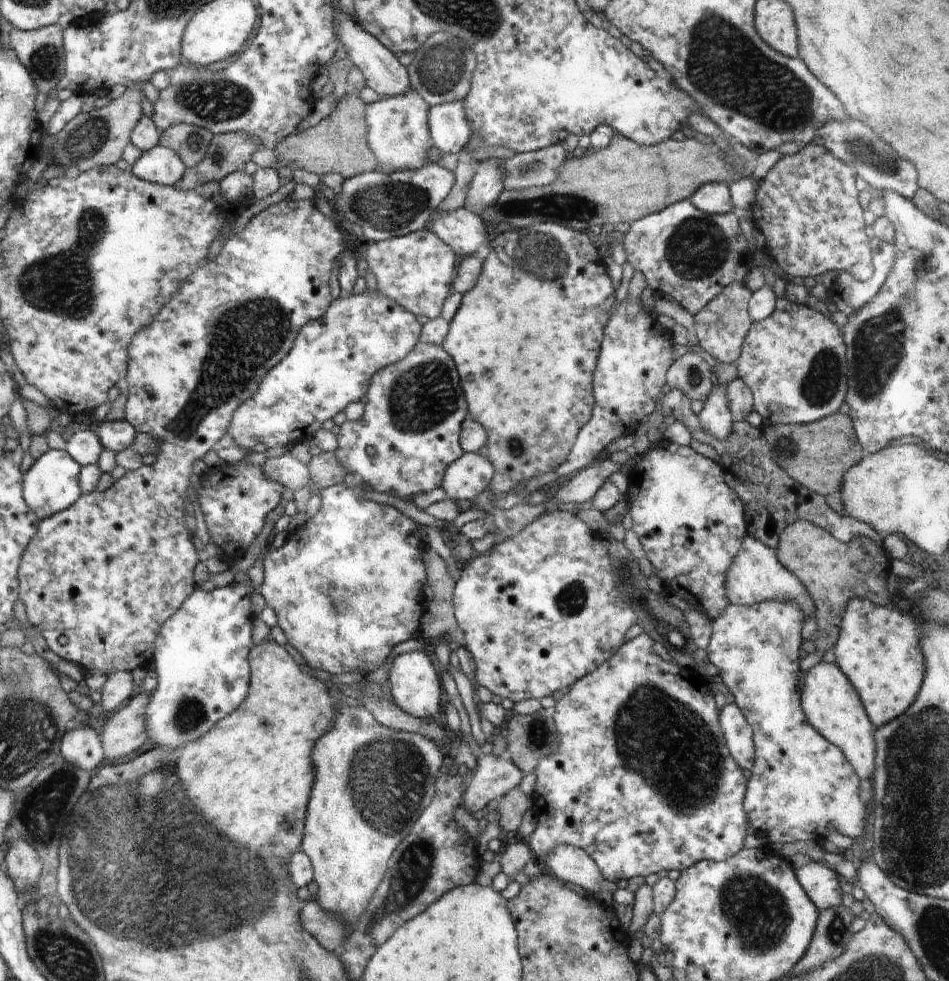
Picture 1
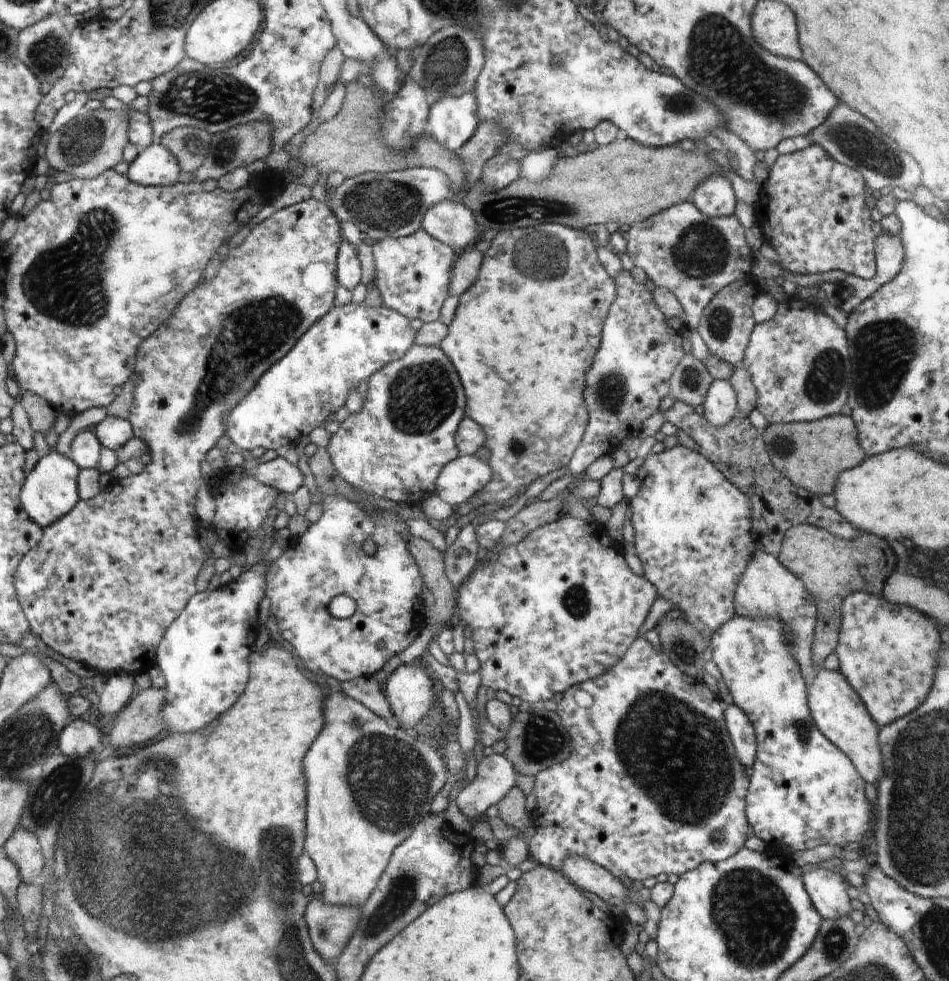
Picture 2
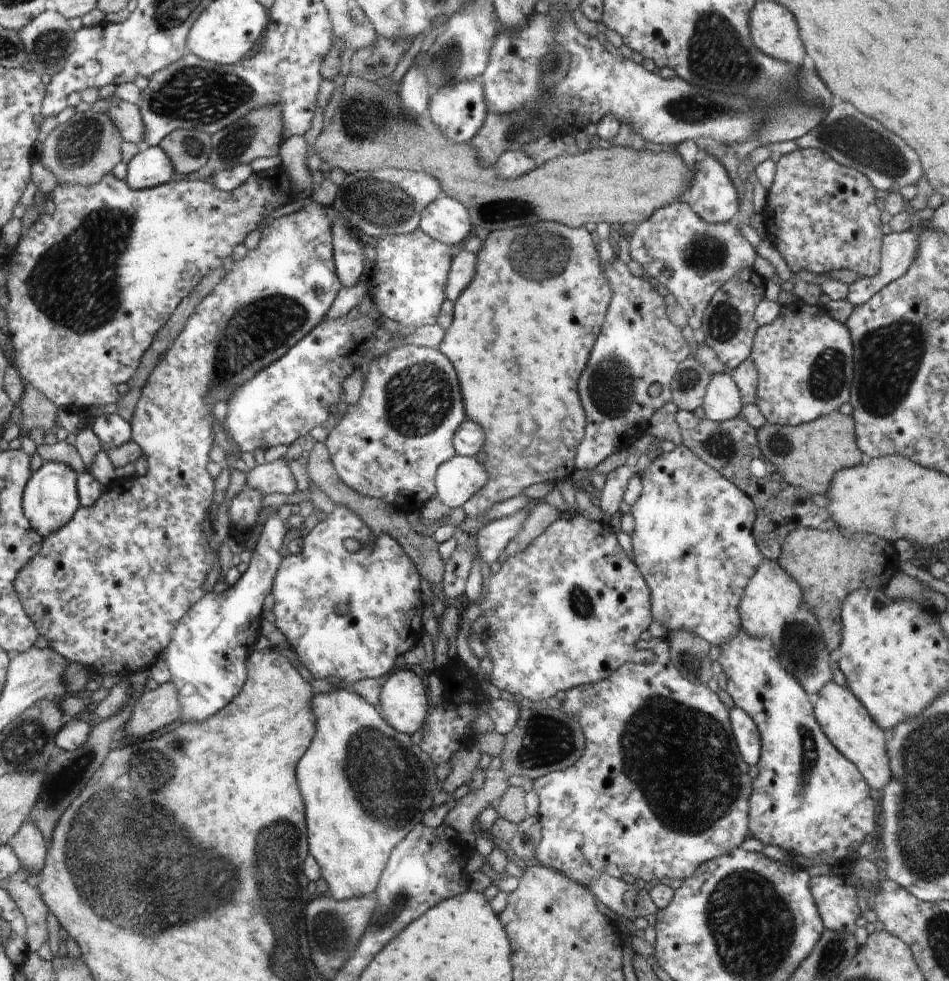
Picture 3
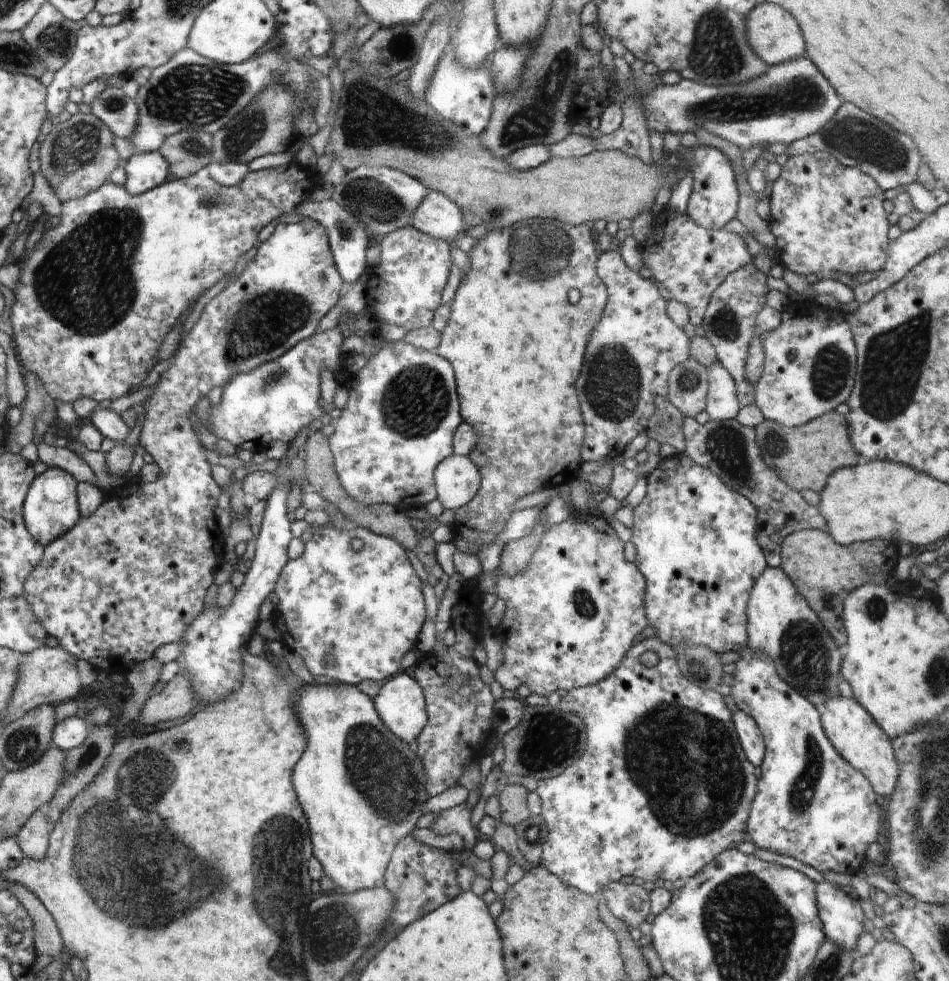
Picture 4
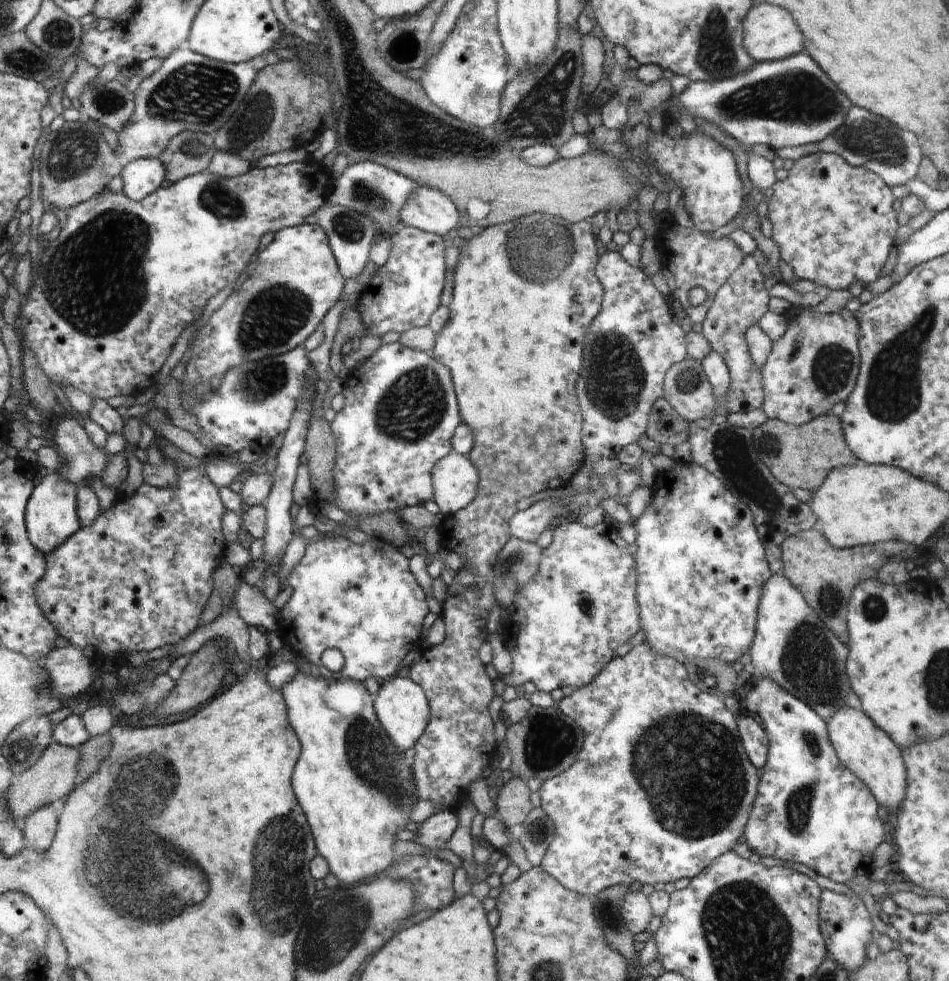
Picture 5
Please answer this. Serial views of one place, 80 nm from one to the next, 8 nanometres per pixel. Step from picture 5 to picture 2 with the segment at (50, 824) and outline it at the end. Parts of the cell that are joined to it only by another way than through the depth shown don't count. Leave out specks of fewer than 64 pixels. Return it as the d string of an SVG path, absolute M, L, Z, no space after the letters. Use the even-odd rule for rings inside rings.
M18 828L10 840L3 846L2 851L16 864L22 882L33 882L45 865L45 858L36 836L27 830Z

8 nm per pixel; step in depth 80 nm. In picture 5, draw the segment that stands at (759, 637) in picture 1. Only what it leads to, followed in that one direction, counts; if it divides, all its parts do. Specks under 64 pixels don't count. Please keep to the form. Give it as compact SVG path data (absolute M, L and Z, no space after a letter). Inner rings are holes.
M751 667L748 669L750 670L751 678L746 687L750 687L751 690L746 698L740 698L739 708L742 713L752 717L764 729L768 737L769 747L767 761L763 766L764 774L759 778L759 783L757 784L757 795L754 799L752 810L750 811L750 818L745 826L743 841L749 846L752 853L758 854L760 857L768 856L774 863L795 866L807 871L810 875L826 876L826 878L830 878L834 882L845 884L846 882L850 882L850 878L853 876L862 875L868 877L875 869L872 855L876 852L876 848L884 842L884 834L886 834L884 824L882 824L882 820L878 817L879 804L876 802L874 795L868 790L864 782L851 770L848 770L837 757L836 751L828 736L827 722L799 698L796 698L793 694L778 686L771 678L756 679Z

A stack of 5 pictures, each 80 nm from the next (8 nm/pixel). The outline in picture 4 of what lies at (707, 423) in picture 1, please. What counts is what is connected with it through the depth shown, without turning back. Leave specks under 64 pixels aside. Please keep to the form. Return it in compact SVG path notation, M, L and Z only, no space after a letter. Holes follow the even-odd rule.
M714 361L707 368L709 389L707 392L706 412L711 420L725 421L734 419L742 408L736 396L736 386L730 373L720 361Z

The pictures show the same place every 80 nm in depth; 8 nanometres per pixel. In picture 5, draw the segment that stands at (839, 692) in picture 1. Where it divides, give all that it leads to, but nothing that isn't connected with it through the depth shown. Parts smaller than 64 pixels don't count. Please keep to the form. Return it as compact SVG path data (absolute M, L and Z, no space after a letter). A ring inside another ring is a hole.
M844 707L826 722L830 742L842 764L864 782L880 806L888 812L898 812L907 790L907 768L901 748L864 711Z

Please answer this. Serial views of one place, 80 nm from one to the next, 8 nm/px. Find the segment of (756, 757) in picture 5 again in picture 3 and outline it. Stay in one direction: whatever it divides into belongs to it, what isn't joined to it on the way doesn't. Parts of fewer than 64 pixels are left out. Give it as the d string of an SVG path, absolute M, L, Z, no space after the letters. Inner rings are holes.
M738 707L729 710L729 719L742 758L748 766L757 765L762 747L761 734L756 723Z

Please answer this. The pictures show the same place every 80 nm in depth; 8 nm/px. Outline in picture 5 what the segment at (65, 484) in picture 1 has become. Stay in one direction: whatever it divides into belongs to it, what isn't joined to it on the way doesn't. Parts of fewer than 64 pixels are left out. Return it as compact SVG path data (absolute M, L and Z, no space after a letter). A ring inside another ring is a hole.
M58 472L48 474L33 490L26 508L27 534L32 546L43 555L52 553L82 528L78 511L78 490Z

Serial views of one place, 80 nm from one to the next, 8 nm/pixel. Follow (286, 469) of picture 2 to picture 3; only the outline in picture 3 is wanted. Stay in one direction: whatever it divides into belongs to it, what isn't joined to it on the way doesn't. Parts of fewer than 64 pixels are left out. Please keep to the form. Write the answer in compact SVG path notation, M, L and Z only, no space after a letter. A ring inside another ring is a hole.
M282 458L250 469L247 472L246 484L248 489L259 490L265 496L272 492L288 496L297 491L294 475Z

